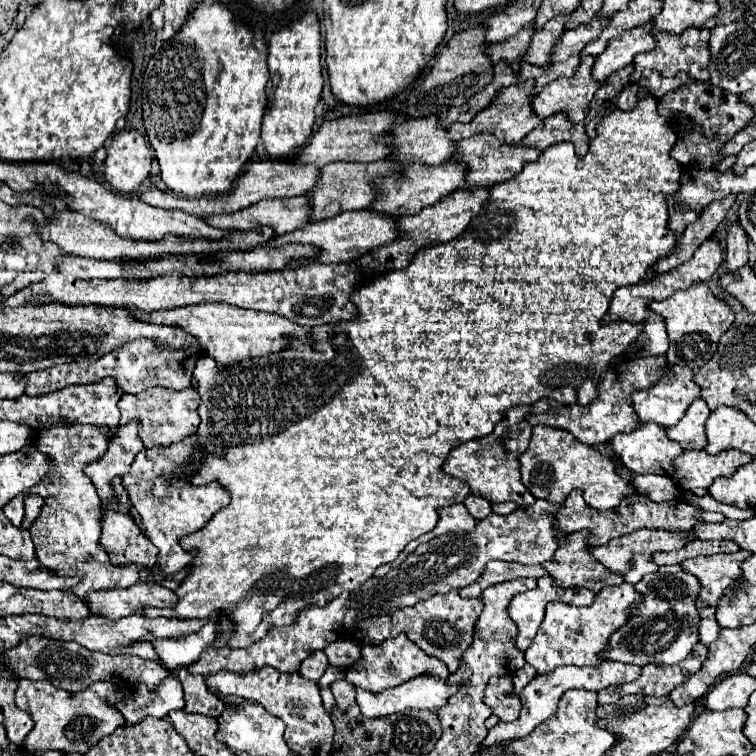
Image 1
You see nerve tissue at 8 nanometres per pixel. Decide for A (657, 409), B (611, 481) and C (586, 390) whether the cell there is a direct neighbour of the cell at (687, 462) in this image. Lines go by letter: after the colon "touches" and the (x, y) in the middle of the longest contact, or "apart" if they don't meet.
A: apart
B: apart
C: apart

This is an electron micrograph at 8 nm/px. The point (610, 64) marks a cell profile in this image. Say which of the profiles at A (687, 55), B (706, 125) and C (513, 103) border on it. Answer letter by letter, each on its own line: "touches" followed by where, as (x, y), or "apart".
A: touches (646, 50)
B: apart
C: apart

